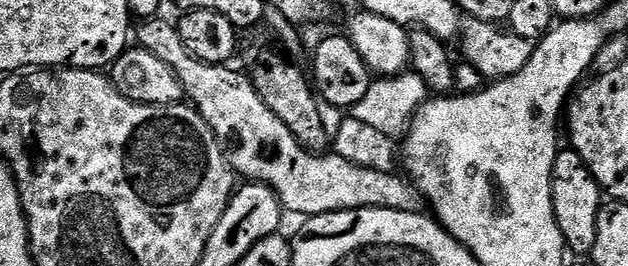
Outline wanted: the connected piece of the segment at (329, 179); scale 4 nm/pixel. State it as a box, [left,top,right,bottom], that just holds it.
[135,17,427,217]

